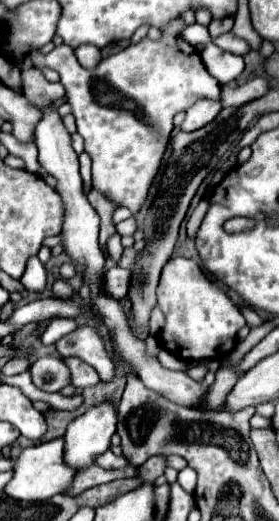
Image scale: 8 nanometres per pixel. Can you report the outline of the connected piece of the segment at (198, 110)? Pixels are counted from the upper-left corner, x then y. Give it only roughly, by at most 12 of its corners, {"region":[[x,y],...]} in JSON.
{"region":[[198,98],[186,110],[184,132],[212,122],[222,110],[222,100]]}

